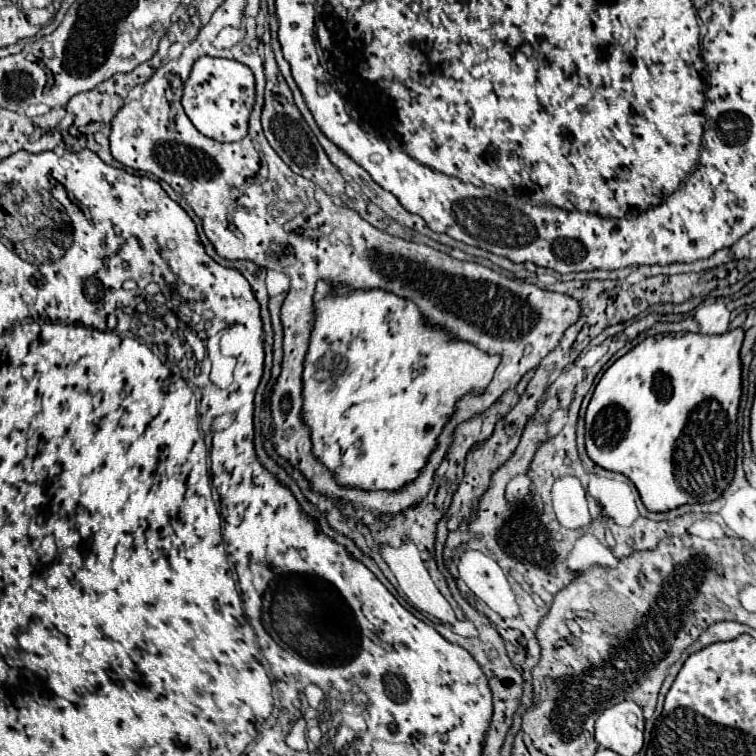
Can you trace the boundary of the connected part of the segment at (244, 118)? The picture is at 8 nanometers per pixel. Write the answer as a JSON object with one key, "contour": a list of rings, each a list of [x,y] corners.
{"contour":[[[202,56],[194,62],[184,82],[182,106],[196,130],[218,142],[242,140],[248,132],[248,118],[254,104],[254,76],[250,68],[236,60]]]}

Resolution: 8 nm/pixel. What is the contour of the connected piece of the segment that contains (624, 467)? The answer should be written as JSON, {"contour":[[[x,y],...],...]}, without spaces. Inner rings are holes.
{"contour":[[[736,328],[736,330],[720,334],[720,336],[682,332],[682,334],[672,334],[672,336],[664,336],[664,338],[646,338],[638,346],[634,346],[628,354],[618,358],[600,378],[600,382],[594,390],[594,396],[588,404],[588,412],[586,412],[586,452],[594,464],[628,476],[634,482],[634,486],[638,488],[644,506],[650,512],[668,512],[668,510],[674,510],[682,504],[712,502],[712,500],[720,498],[722,492],[734,480],[736,436],[738,436],[736,418],[738,418],[738,406],[740,406],[740,396],[742,396],[742,362],[740,362],[742,340],[744,340],[742,328]]]}

